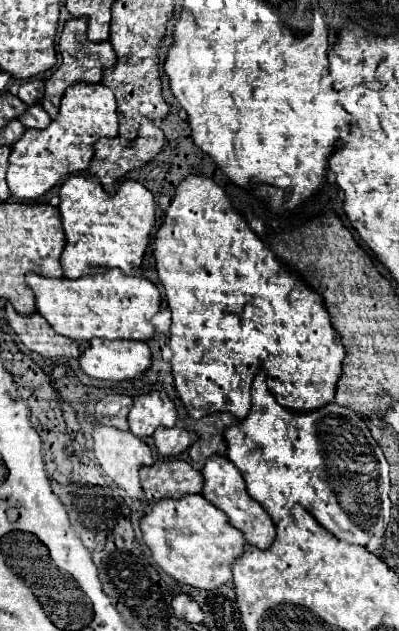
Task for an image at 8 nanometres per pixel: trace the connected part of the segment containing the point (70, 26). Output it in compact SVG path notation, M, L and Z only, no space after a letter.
M85 16L71 18L65 22L63 32L59 36L59 52L61 52L61 64L57 66L53 76L45 82L45 94L41 100L43 110L51 118L57 116L59 100L61 100L67 86L71 86L75 82L101 82L103 68L111 68L115 64L115 52L107 40L105 42L91 42L87 38L87 18Z

